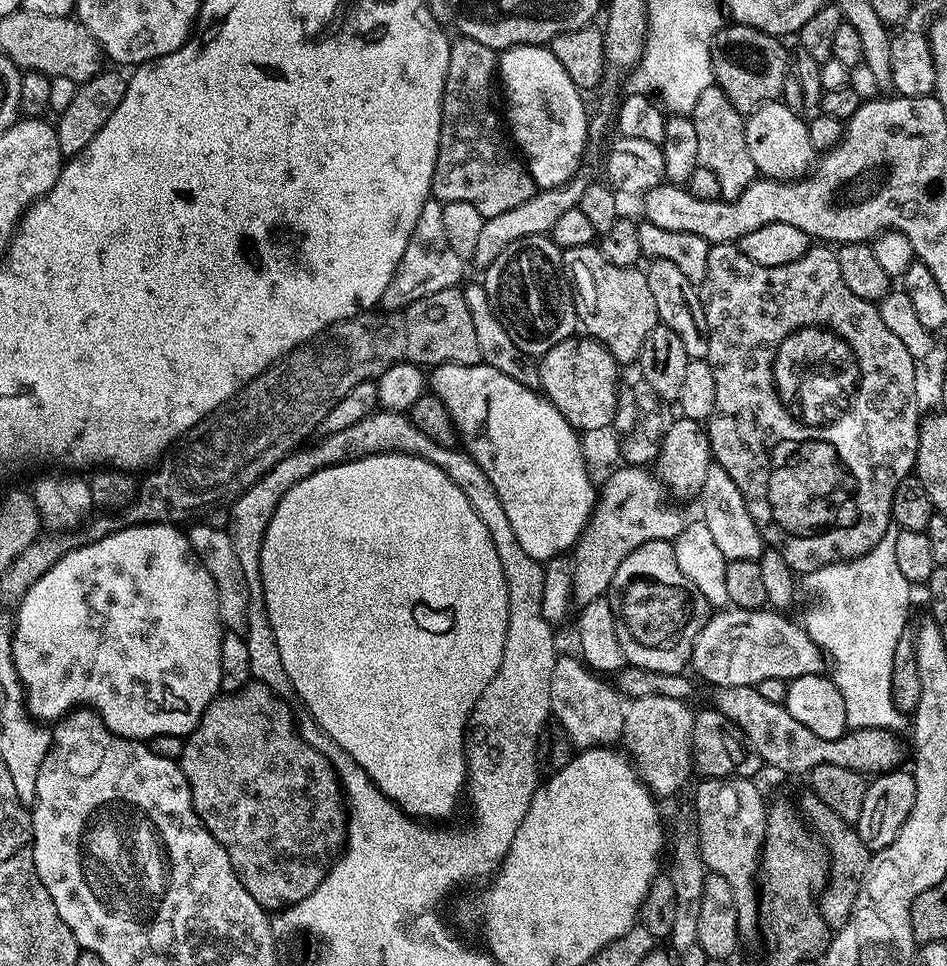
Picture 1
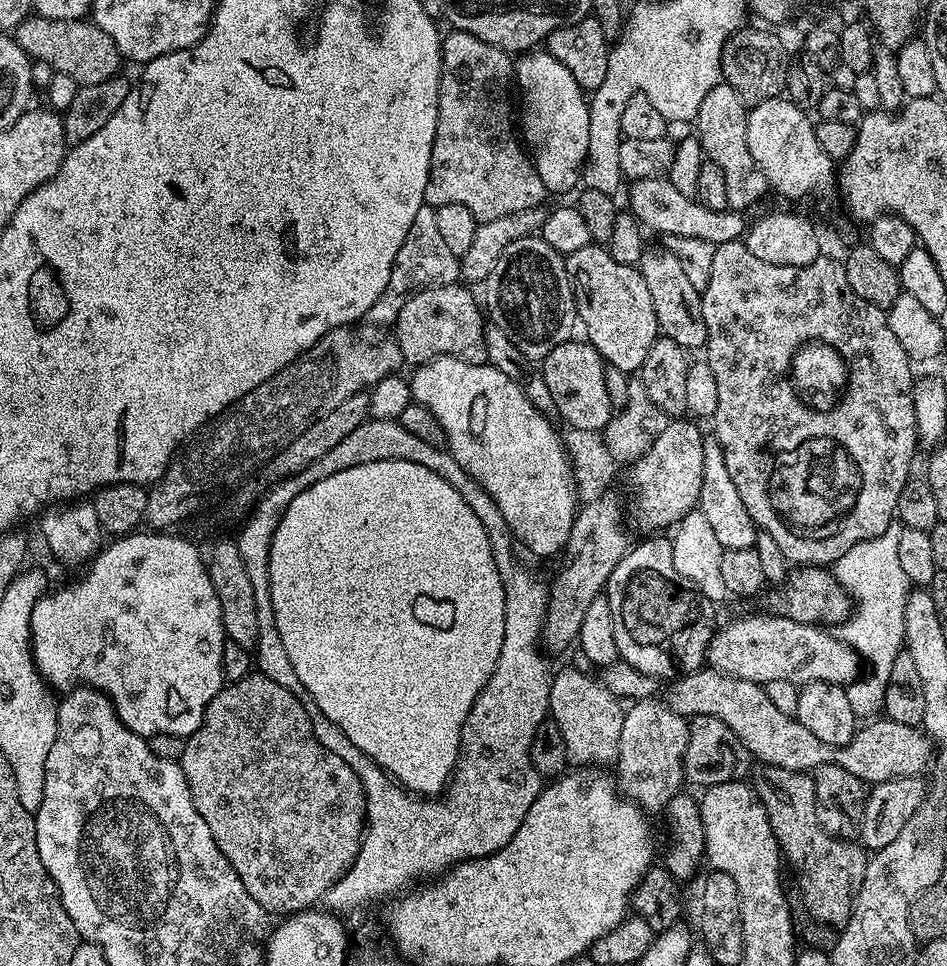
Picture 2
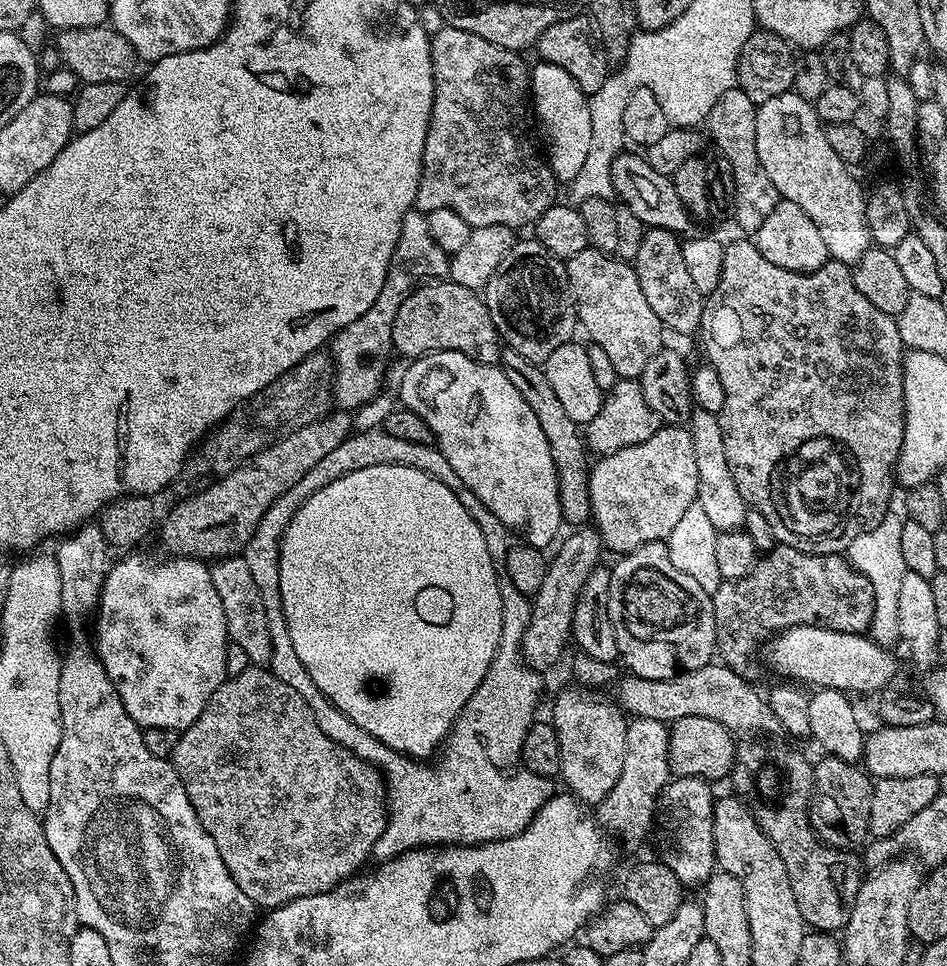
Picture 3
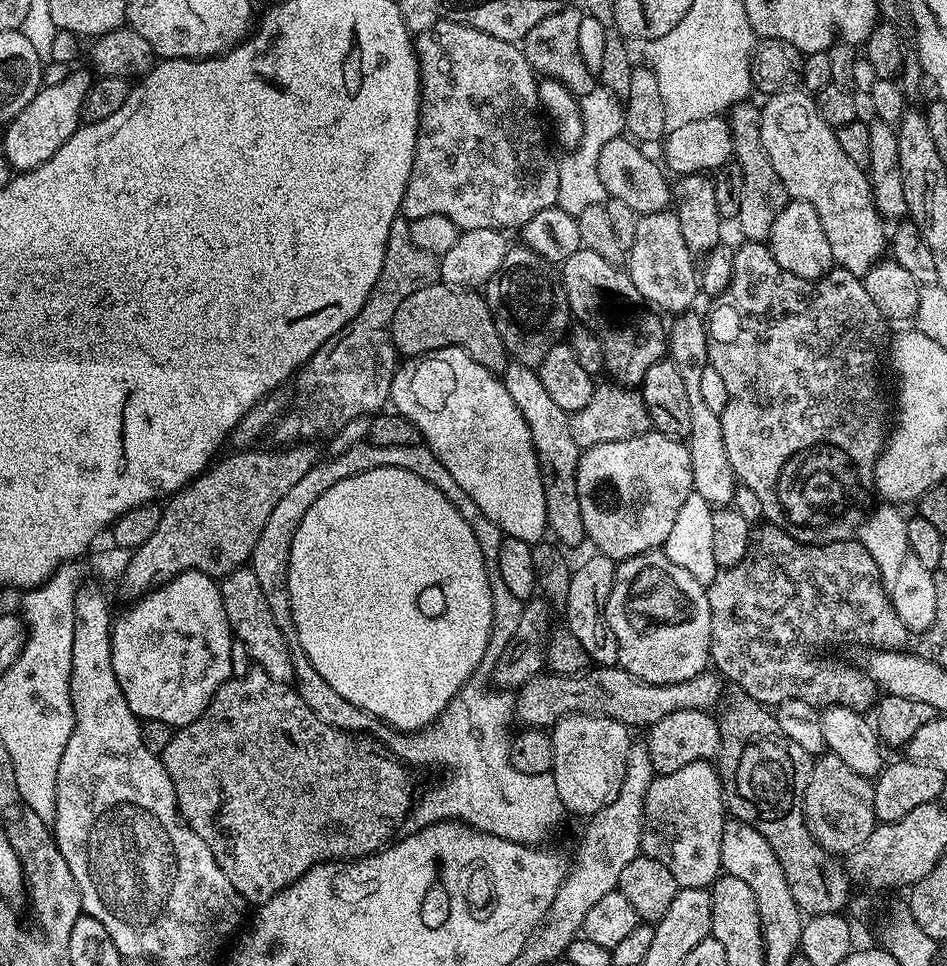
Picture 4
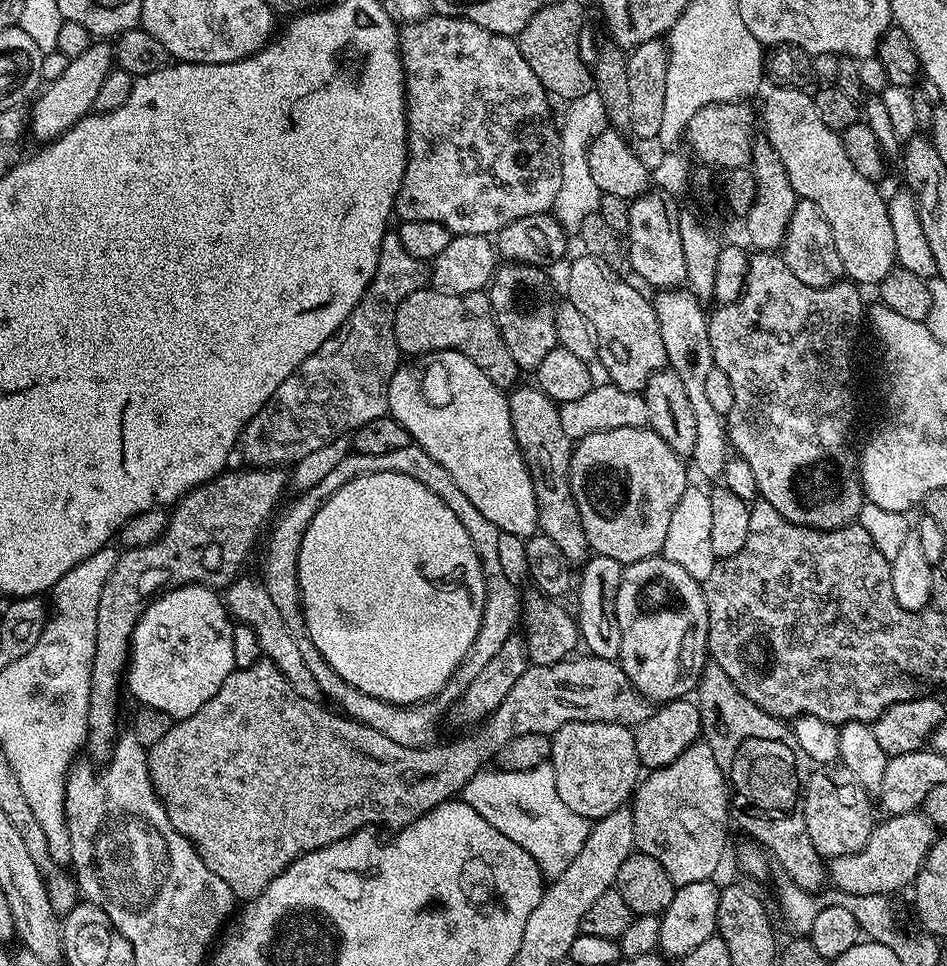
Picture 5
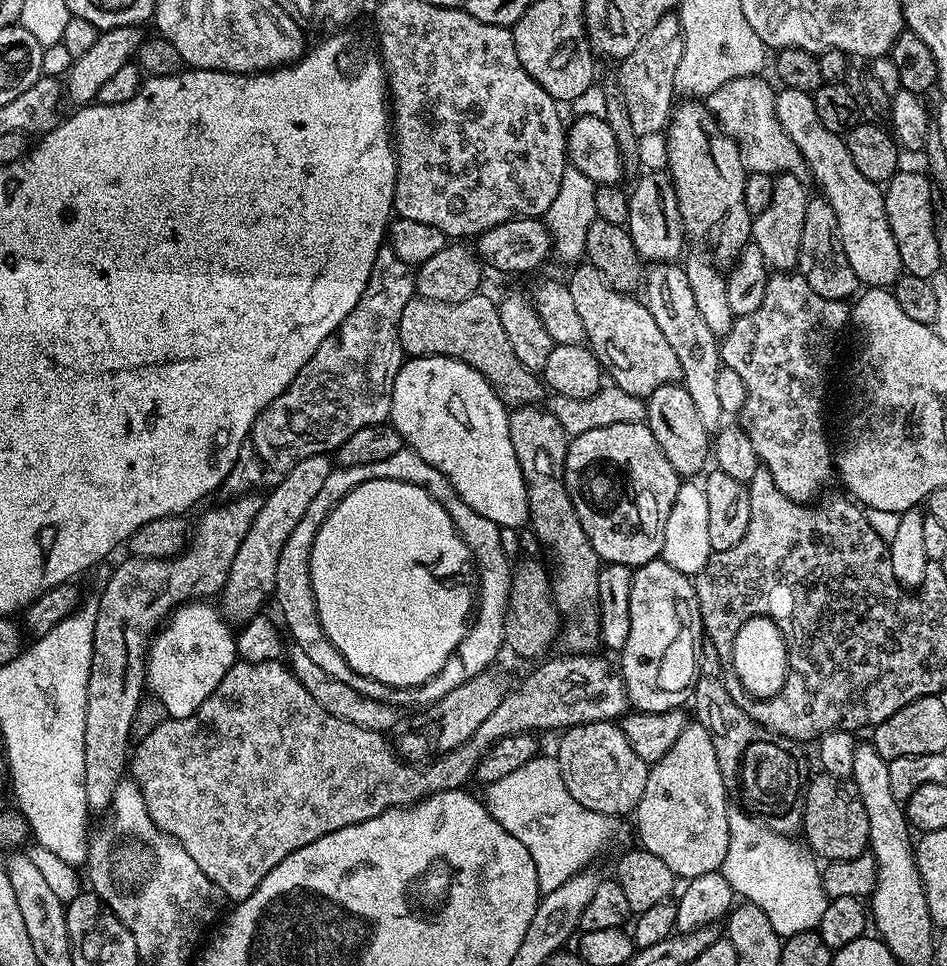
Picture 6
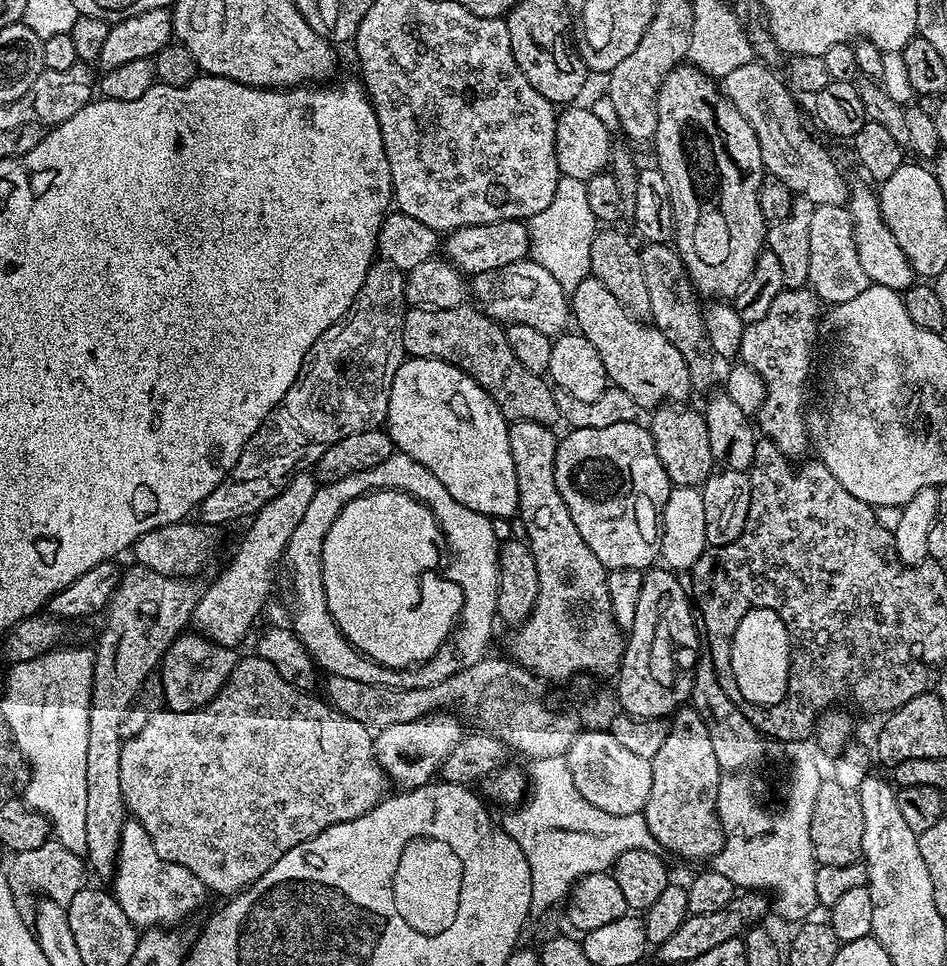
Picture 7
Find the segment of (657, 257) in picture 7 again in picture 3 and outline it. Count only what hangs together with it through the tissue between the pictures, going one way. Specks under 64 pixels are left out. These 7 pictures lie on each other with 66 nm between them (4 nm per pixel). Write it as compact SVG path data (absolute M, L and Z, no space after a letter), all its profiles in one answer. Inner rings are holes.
M693 407L690 431L694 438L694 459L698 465L697 501L702 506L703 512L709 516L710 523L716 527L717 532L735 533L743 529L749 507L745 504L742 494L738 494L734 474L730 474L730 462L726 462L726 442L722 442L719 415Z

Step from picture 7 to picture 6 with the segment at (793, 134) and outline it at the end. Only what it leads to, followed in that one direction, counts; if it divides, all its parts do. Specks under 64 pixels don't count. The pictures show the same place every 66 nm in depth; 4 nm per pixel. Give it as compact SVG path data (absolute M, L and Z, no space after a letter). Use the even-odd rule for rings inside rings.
M743 76L742 78L732 79L726 82L725 86L719 87L708 97L705 97L704 105L713 115L715 121L723 128L723 133L732 137L740 145L740 150L744 158L745 169L755 175L775 175L789 174L801 175L806 168L804 155L798 150L792 139L782 130L781 124L776 116L776 90L765 80L765 77Z

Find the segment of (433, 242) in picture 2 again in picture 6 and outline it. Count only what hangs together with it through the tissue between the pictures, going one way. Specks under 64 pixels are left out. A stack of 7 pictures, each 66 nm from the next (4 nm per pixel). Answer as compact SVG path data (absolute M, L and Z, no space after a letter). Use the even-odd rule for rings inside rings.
M382 246L378 250L376 261L370 270L370 278L366 282L366 290L362 290L362 298L358 298L358 306L354 306L354 310L350 310L350 314L337 326L332 336L326 338L326 342L322 342L322 346L318 346L318 350L314 350L314 358L310 358L310 362L306 362L306 366L302 366L302 370L298 370L294 382L290 382L290 386L287 390L282 394L278 394L278 398L274 398L274 402L270 402L270 406L266 406L266 410L262 410L262 414L258 414L258 418L254 422L250 434L242 442L242 450L238 454L238 458L234 462L230 474L223 482L223 491L228 491L229 493L227 495L229 497L235 498L251 493L253 490L260 490L256 488L271 490L278 482L282 482L282 478L286 478L286 474L290 474L290 470L294 470L294 466L298 466L298 462L302 462L302 458L335 453L336 449L342 446L342 442L346 442L346 438L350 438L350 434L354 434L354 430L362 430L362 426L374 426L375 424L385 423L385 421L391 417L394 378L398 374L401 364L403 364L406 359L406 353L402 350L402 346L400 345L396 327L402 318L402 310L406 310L406 306L415 296L416 274L413 265L402 262L402 258L398 258L398 254L394 254L392 248Z

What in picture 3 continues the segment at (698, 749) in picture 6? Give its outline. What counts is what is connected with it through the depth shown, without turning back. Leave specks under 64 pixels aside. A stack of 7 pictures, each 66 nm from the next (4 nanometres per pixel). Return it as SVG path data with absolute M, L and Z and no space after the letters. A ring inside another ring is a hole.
M678 776L669 779L668 785L660 791L660 801L656 803L654 837L661 848L658 859L661 864L674 870L674 878L685 889L699 889L717 871L714 850L714 806L713 785L697 776Z

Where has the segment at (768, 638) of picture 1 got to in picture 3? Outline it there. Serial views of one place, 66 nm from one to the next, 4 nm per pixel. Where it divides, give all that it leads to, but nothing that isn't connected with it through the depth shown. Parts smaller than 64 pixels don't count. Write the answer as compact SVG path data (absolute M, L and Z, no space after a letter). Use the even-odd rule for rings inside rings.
M798 625L775 633L767 648L768 660L778 671L801 685L813 684L811 687L816 690L837 688L845 694L879 693L887 689L891 685L888 683L896 676L896 660L888 653L891 651L859 632L839 632L813 625Z

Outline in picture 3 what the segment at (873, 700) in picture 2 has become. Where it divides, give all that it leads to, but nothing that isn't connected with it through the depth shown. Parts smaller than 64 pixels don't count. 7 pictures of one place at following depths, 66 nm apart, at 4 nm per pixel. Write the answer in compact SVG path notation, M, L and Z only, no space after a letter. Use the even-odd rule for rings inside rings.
M889 514L878 522L878 526L868 528L854 542L850 542L846 559L852 567L857 568L868 579L874 594L876 609L872 615L871 639L885 646L892 646L900 640L898 630L898 594L902 587L902 578L908 571L906 562L902 562L902 526L904 520Z

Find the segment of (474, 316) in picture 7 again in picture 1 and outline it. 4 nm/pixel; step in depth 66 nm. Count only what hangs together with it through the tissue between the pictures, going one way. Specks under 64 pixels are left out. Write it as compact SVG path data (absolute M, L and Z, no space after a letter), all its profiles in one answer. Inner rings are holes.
M459 287L438 290L429 296L421 294L403 309L402 315L406 326L404 355L411 363L421 366L481 363L478 330L474 330L470 308L466 306L466 298Z

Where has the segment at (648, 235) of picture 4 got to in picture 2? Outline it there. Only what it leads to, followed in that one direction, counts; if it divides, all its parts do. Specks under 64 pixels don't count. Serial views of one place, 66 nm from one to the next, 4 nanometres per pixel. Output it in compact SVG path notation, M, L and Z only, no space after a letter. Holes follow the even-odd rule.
M666 246L660 248L645 247L638 265L642 278L646 278L646 287L650 289L650 302L654 302L654 314L658 318L658 326L663 335L668 336L685 350L703 349L708 343L706 334L706 318L702 318L702 295L694 290L690 278L686 278L678 258L670 254Z

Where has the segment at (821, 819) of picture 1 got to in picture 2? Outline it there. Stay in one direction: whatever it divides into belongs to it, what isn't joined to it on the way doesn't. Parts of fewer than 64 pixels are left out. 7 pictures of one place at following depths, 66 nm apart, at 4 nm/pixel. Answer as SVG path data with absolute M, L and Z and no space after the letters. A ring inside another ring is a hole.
M771 766L759 770L754 787L762 806L766 806L783 859L792 863L800 879L800 896L804 899L805 910L828 928L845 928L852 917L858 890L862 890L862 878L866 878L869 853L859 843L839 840L824 829L820 821L822 805L816 797L816 781L809 773Z

